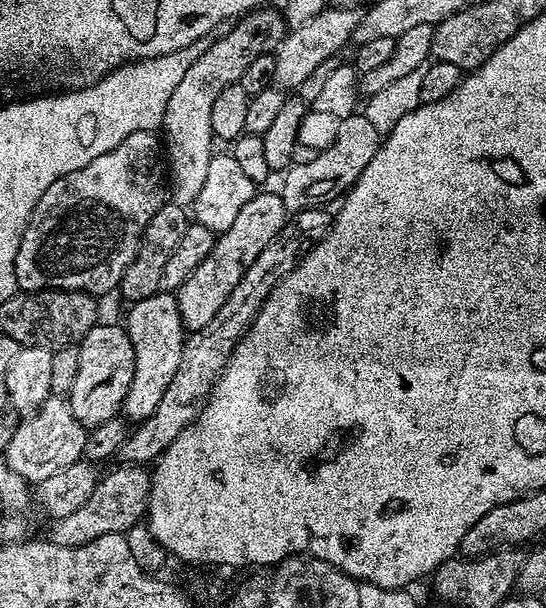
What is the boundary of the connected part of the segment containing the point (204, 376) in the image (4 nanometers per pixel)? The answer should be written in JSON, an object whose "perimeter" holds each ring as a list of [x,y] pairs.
{"perimeter":[[[322,207],[297,210],[287,220],[286,226],[272,239],[272,243],[268,243],[268,247],[264,247],[264,251],[256,255],[248,271],[244,271],[240,283],[232,287],[232,295],[224,299],[224,307],[220,307],[220,311],[216,311],[216,316],[208,322],[208,327],[200,327],[187,336],[178,368],[156,409],[150,417],[135,426],[136,431],[133,430],[127,436],[119,449],[119,458],[125,464],[148,465],[155,462],[180,435],[180,431],[189,428],[191,422],[197,420],[215,382],[222,374],[222,369],[229,364],[239,341],[245,338],[246,330],[261,314],[262,305],[269,301],[270,294],[299,268],[300,258],[303,256],[302,248],[310,240],[314,240],[314,243],[321,242],[330,232],[332,217],[329,212],[326,214],[326,211]]]}

